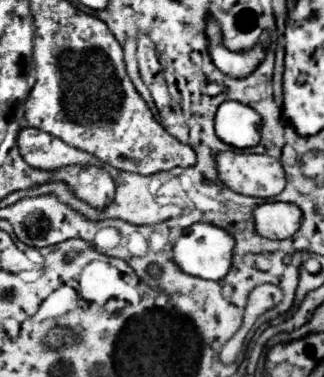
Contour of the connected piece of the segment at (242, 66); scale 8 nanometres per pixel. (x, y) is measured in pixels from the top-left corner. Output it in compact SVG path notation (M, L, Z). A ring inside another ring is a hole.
M212 18L208 20L206 34L210 38L210 54L212 54L212 60L214 60L216 68L222 70L230 78L246 78L248 74L252 74L258 68L258 64L266 56L266 52L264 52L260 42L252 49L242 52L226 50L222 46L220 28L218 28L218 24Z

